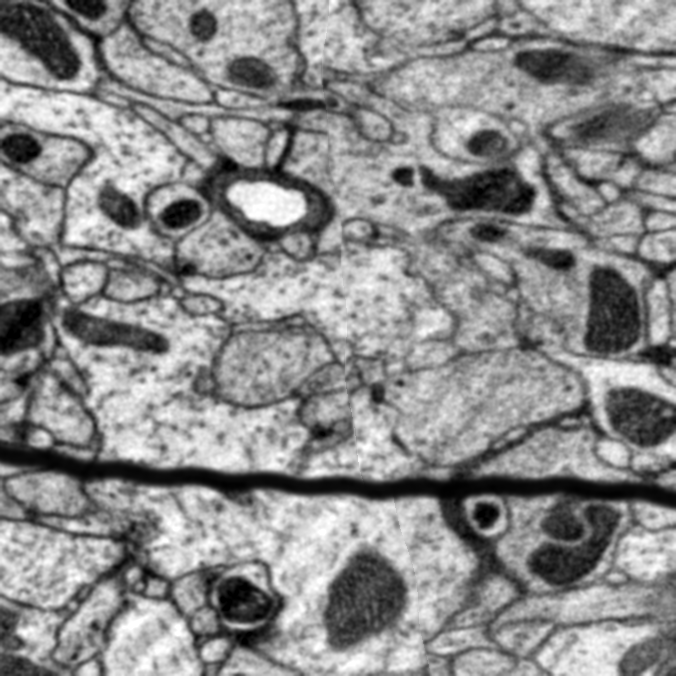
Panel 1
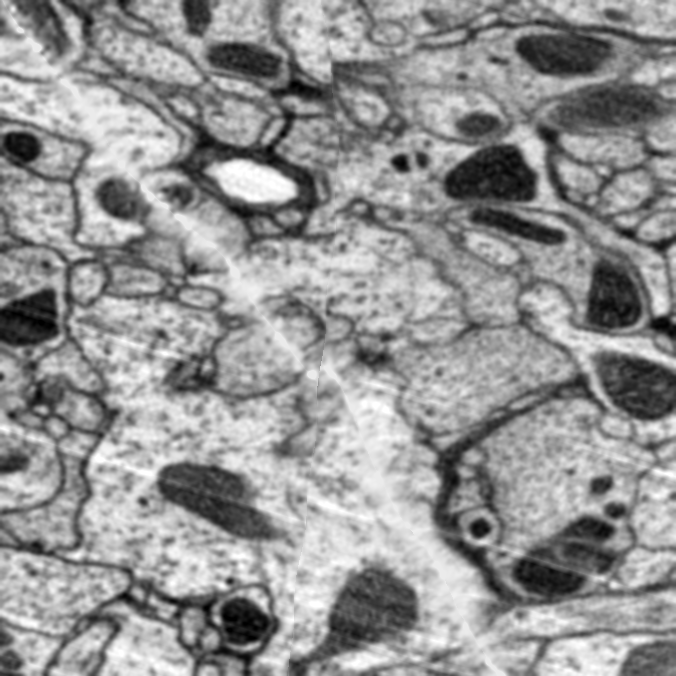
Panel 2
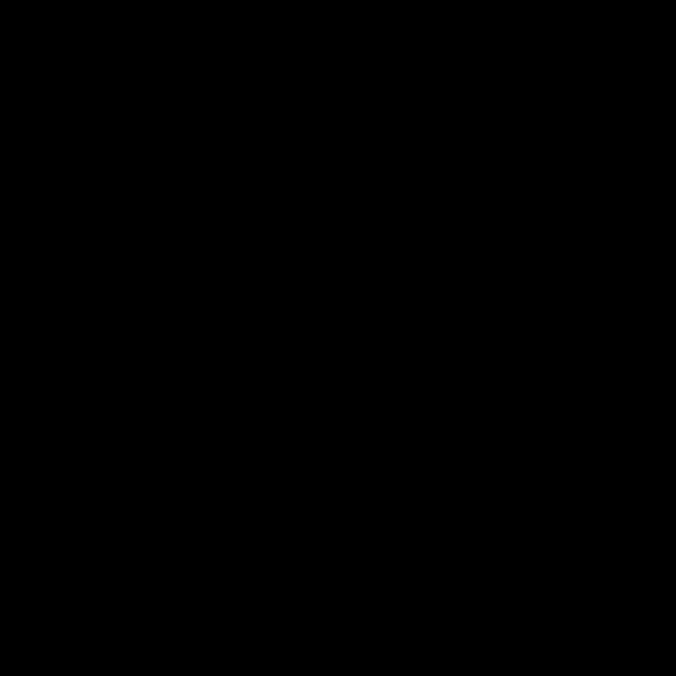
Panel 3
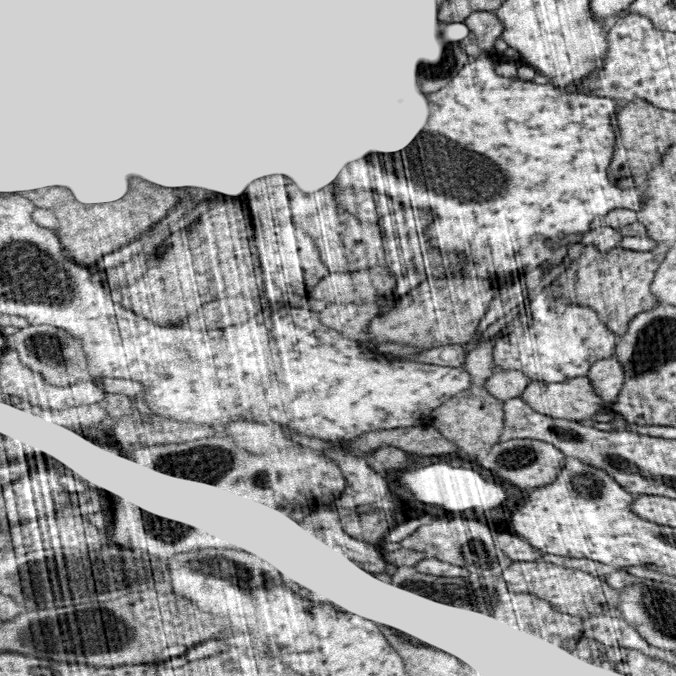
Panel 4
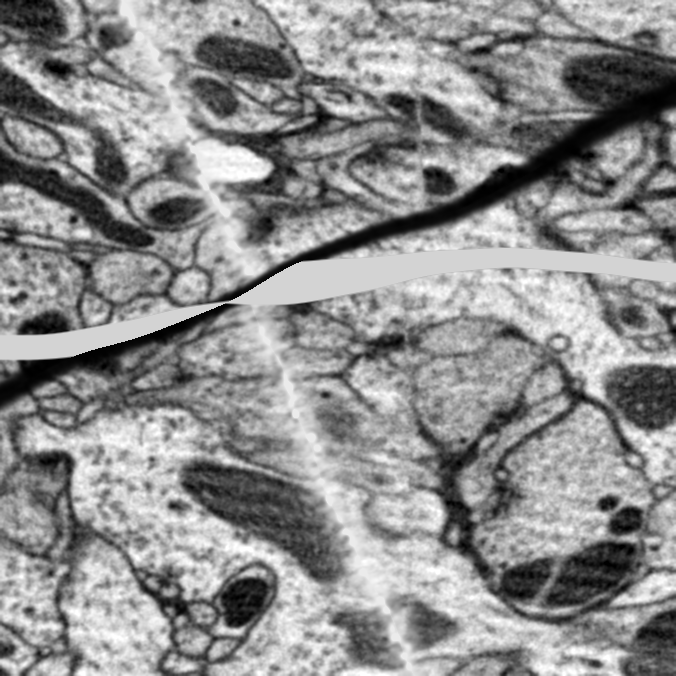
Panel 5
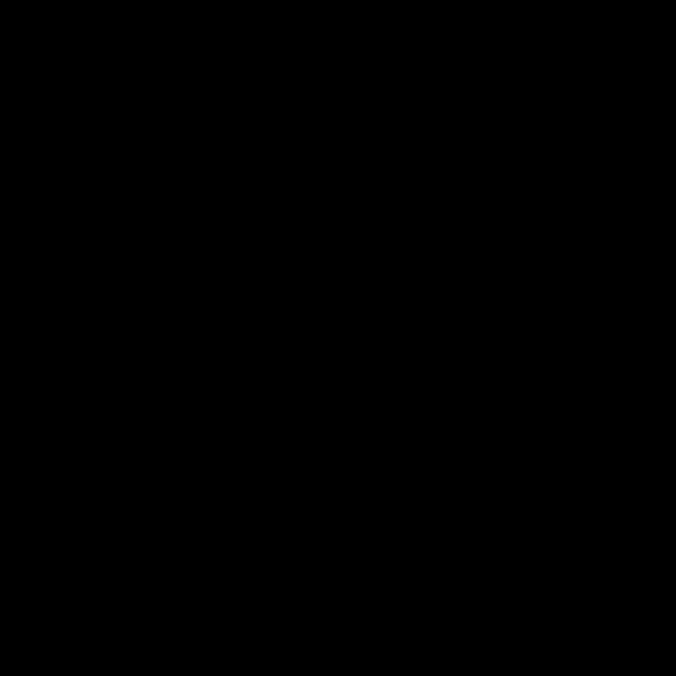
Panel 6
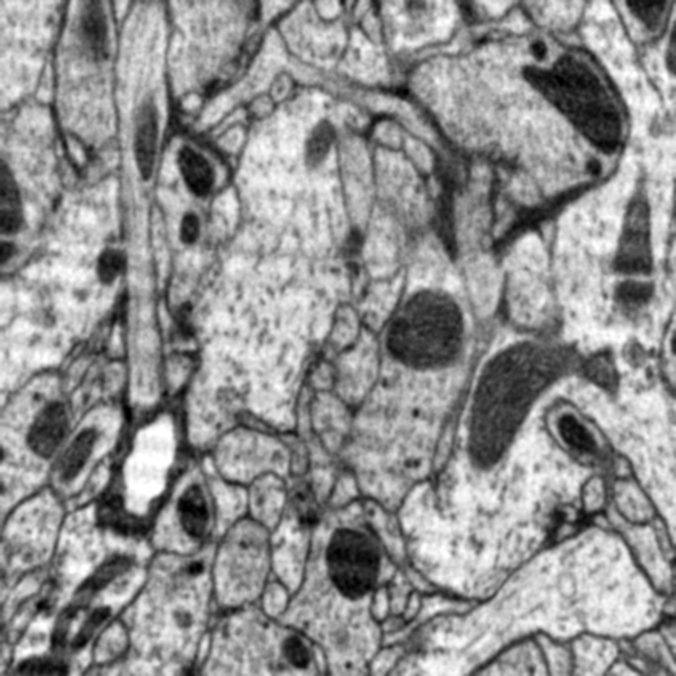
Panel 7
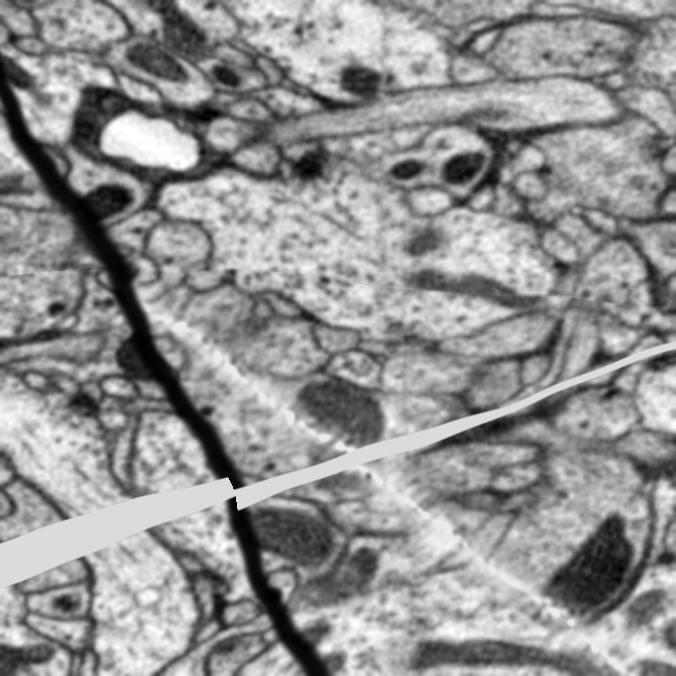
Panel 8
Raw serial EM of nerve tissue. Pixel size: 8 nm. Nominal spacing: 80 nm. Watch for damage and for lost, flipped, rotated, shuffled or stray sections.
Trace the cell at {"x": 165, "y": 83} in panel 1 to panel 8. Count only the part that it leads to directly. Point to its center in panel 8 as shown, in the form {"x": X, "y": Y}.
{"x": 73, "y": 21}

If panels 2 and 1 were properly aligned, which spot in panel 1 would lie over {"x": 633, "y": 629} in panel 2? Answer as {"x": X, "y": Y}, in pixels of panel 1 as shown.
{"x": 638, "y": 616}

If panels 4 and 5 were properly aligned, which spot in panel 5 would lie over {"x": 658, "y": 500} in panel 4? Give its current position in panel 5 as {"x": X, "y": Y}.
{"x": 43, "y": 153}

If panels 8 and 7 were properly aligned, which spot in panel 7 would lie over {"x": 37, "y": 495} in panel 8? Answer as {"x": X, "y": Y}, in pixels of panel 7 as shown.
{"x": 490, "y": 673}

